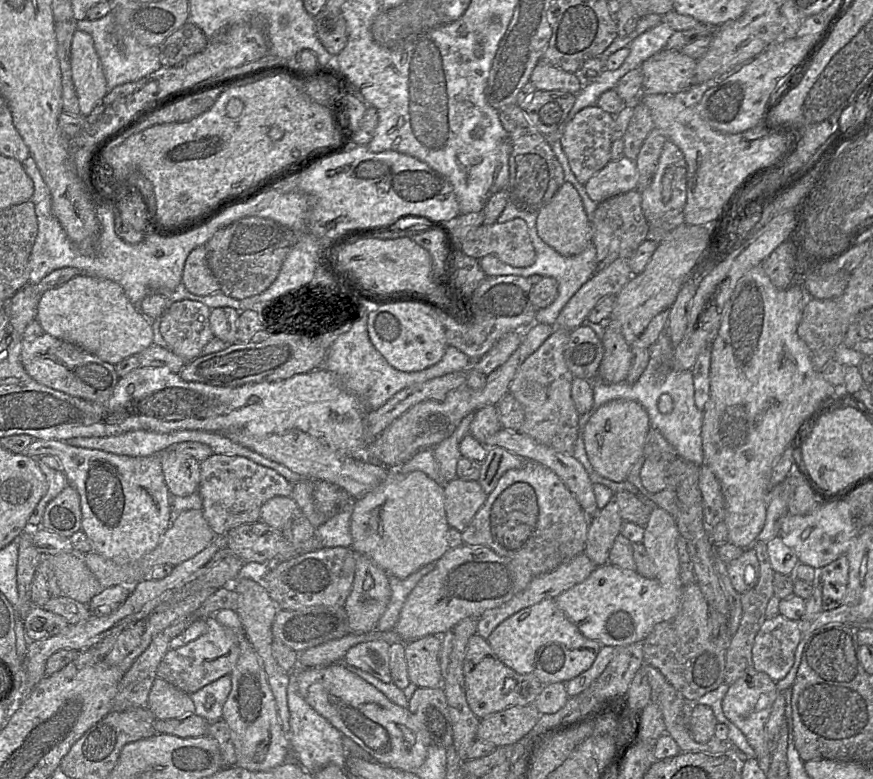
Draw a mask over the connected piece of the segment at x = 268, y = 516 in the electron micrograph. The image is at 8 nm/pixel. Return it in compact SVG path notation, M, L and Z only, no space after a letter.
M275 496L261 506L259 521L282 531L300 514L302 514L300 508L290 496Z

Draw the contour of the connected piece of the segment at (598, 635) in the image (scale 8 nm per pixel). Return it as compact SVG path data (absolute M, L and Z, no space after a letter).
M655 507L644 527L643 541L647 553L656 567L655 578L645 578L635 571L623 570L610 563L598 566L583 582L554 598L558 608L588 639L613 648L643 642L653 628L661 622L674 618L681 604L683 585L680 579L681 563L678 558L677 540L680 537L675 520L664 509Z

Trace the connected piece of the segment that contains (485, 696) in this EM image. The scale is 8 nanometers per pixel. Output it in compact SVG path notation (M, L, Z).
M474 634L470 637L463 663L465 694L469 707L481 720L495 712L502 711L510 706L525 706L533 704L545 685L533 674L519 674L506 666L493 652L487 640Z

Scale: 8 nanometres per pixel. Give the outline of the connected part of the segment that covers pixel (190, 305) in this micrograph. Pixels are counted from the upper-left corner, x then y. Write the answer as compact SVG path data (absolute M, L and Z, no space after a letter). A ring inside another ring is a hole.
M185 299L172 303L158 319L159 331L167 348L185 361L198 357L203 347L214 338L209 322L210 313L211 309L198 301Z

